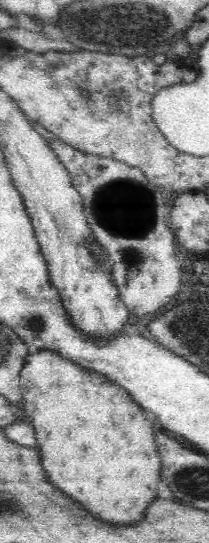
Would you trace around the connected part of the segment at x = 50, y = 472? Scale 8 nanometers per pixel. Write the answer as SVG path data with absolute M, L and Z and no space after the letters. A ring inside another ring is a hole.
M38 349L37 352L29 353L25 357L19 378L22 392L20 407L25 410L25 414L29 416L29 422L34 427L37 446L39 446L39 452L41 452L41 462L43 462L43 468L45 468L47 476L49 476L49 480L57 488L61 488L67 496L75 498L79 504L83 504L89 512L93 512L101 520L107 520L107 522L113 522L113 524L133 524L137 520L143 520L143 510L157 496L157 490L159 490L157 486L159 486L159 476L161 476L162 467L158 445L156 444L156 434L153 432L153 424L147 420L147 416L143 413L144 409L131 398L131 395L125 389L110 381L105 375L85 369L85 367L77 365L77 363L51 349Z

